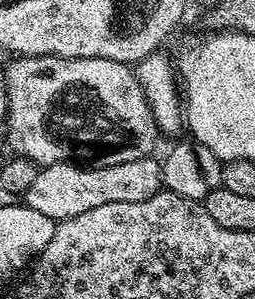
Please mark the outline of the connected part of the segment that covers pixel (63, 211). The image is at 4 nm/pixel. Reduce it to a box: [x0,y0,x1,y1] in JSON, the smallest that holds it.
[25,156,163,220]

